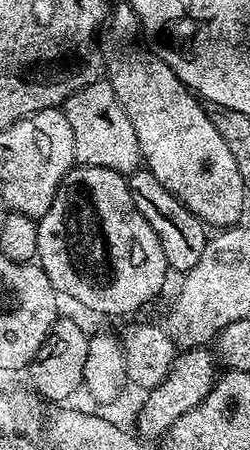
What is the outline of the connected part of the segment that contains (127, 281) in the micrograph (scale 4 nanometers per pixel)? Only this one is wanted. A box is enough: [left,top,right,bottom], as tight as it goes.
[37,166,170,316]

